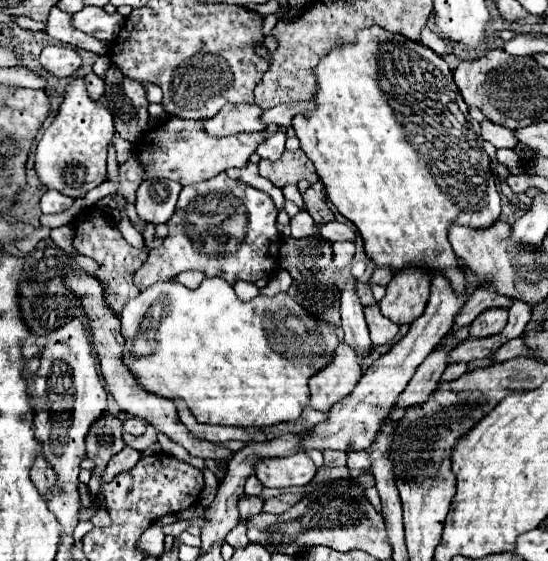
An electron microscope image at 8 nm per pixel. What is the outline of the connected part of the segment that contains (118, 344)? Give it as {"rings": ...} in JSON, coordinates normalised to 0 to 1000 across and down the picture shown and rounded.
{"rings":[[[130,483],[119,490],[119,508],[126,508],[126,515],[133,515],[133,522],[141,522],[141,529],[148,529],[148,547],[151,547],[151,561],[159,565],[159,576],[162,576],[162,590],[166,590],[166,611],[170,611],[170,622],[177,629],[177,640],[184,647],[184,665],[188,665],[188,676],[192,683],[199,686],[199,697],[203,704],[210,708],[210,715],[217,718],[221,729],[228,729],[232,736],[246,740],[246,743],[257,743],[265,747],[272,758],[279,758],[283,765],[297,768],[312,786],[334,793],[349,811],[356,815],[370,815],[370,818],[414,818],[422,815],[422,807],[414,800],[403,800],[400,793],[392,790],[381,790],[381,786],[370,786],[370,783],[359,783],[352,779],[341,761],[327,750],[323,743],[323,733],[319,733],[319,722],[316,715],[305,715],[297,708],[286,708],[279,701],[265,701],[265,693],[257,693],[257,686],[250,686],[250,679],[243,679],[243,665],[235,665],[235,654],[221,643],[224,636],[224,601],[221,601],[221,579],[217,579],[217,569],[203,558],[203,551],[192,544],[192,533],[188,533],[188,515],[181,508],[181,501],[170,494],[170,490],[159,490],[151,483]]]}

